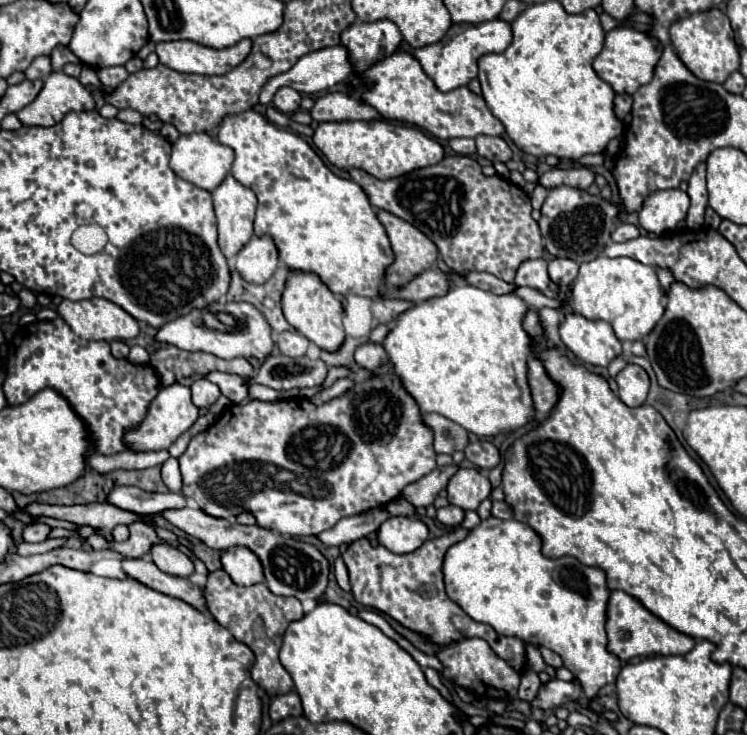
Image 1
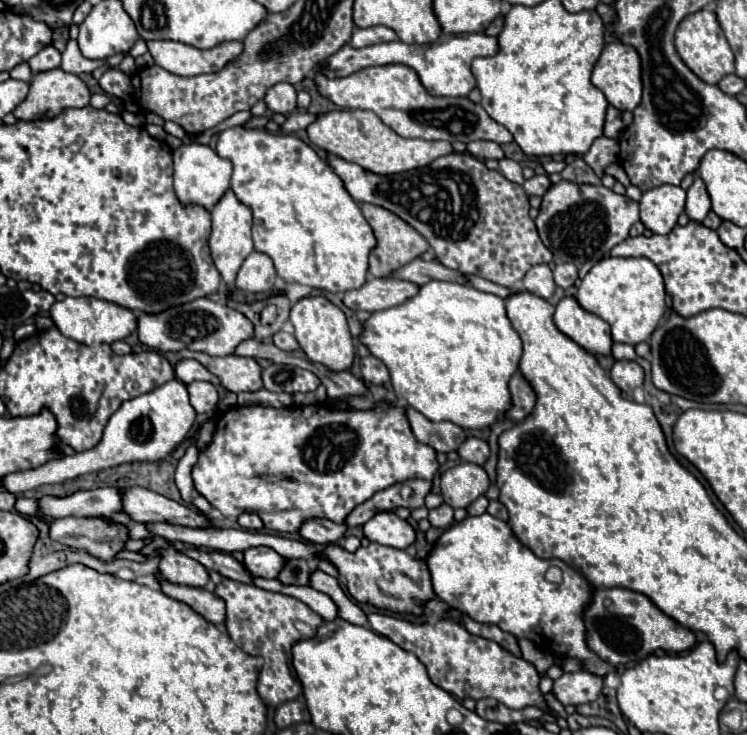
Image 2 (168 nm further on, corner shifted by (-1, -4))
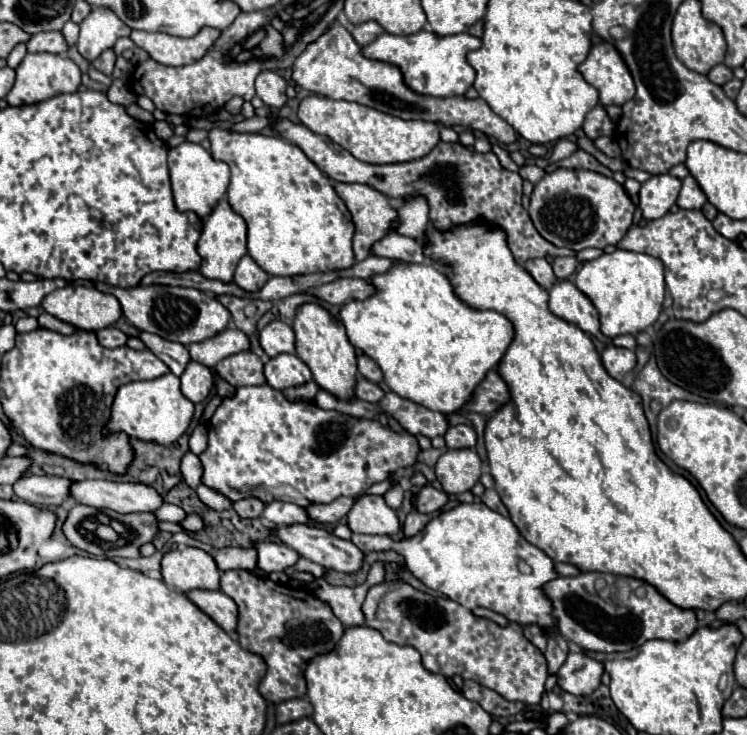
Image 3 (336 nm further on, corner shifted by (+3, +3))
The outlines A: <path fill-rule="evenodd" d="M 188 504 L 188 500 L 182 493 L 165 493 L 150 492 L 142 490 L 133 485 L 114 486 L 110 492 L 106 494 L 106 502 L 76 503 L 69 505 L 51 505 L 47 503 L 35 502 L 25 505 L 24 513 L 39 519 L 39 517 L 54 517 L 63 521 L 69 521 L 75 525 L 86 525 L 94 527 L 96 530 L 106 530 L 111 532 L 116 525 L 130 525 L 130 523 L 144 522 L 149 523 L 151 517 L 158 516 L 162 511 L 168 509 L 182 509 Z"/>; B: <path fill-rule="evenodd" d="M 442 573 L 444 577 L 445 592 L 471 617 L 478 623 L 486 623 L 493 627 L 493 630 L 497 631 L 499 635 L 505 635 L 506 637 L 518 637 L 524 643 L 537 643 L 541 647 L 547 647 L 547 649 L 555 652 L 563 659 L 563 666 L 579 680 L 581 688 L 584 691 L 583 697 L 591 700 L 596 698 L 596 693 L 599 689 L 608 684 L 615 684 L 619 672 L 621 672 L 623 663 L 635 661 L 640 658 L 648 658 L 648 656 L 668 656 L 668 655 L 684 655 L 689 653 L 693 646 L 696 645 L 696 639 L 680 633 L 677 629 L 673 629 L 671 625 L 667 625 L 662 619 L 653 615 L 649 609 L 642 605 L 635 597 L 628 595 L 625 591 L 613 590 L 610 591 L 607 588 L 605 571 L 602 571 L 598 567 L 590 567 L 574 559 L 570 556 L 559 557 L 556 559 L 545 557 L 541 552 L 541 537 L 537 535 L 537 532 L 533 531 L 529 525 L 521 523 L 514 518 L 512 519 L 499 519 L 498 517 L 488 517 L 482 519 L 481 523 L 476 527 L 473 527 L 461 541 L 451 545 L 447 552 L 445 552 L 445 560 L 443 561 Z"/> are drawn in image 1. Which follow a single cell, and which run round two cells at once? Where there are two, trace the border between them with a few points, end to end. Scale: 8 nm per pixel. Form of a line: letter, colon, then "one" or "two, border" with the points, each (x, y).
A: two, border (106, 502), (110, 502), (120, 508), (151, 516)
B: two, border (610, 591), (604, 620), (606, 647), (622, 663)

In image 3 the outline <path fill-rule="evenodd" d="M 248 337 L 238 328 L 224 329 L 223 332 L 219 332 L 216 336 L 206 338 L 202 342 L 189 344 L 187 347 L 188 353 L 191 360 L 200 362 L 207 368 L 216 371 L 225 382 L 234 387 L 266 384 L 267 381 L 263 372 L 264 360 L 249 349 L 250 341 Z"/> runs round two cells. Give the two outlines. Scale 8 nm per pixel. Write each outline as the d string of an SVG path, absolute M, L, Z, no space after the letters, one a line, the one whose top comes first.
M238 328L224 329L216 336L206 338L202 342L189 344L188 353L191 360L204 364L207 368L215 369L216 364L244 350L249 350L250 341L248 335L239 331Z
M249 349L224 358L214 371L234 387L258 386L267 383L264 366L264 360Z

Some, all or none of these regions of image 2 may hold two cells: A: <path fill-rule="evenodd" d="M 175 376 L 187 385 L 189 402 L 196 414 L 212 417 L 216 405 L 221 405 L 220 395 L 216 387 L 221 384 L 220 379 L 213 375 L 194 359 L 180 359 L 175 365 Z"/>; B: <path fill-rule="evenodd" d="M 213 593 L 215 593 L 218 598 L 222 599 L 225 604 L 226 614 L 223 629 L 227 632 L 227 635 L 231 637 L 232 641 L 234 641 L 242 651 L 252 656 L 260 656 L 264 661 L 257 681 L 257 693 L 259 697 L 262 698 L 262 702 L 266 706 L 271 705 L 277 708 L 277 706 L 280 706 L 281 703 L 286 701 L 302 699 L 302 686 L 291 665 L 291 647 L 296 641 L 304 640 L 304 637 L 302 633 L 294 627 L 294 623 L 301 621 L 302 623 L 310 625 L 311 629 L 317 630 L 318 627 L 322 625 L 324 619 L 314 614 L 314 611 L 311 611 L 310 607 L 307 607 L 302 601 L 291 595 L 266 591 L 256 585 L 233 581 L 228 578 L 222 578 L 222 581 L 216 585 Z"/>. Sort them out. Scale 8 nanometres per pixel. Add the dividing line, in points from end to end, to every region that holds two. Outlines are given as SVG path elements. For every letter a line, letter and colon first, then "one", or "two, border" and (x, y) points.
A: two, border (187, 386), (193, 380), (204, 380), (216, 386)
B: one

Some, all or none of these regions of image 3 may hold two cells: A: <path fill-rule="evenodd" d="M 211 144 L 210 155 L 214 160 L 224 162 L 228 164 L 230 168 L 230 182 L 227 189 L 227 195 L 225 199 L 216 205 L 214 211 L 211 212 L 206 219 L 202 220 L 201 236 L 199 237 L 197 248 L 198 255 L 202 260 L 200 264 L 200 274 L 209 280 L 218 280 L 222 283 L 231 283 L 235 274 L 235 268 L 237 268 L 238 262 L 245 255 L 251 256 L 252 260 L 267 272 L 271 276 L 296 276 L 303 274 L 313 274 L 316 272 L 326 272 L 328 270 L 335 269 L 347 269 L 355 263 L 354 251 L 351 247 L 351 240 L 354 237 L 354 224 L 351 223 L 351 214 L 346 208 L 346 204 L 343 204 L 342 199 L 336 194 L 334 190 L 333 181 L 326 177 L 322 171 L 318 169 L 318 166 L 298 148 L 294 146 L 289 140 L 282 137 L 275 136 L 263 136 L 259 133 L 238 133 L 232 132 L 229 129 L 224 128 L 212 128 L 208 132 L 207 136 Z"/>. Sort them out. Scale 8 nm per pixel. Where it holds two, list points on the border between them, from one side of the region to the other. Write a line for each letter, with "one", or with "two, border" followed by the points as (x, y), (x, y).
A: two, border (226, 198), (229, 205), (245, 222), (247, 254)

